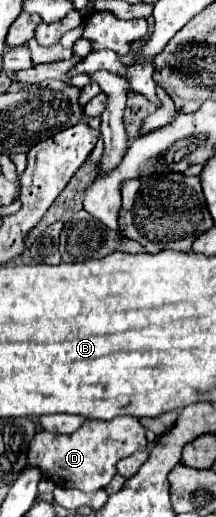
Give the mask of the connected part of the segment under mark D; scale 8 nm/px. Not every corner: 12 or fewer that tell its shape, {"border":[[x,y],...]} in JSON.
{"border":[[138,418],[40,431],[28,465],[58,487],[104,489],[148,445]]}

